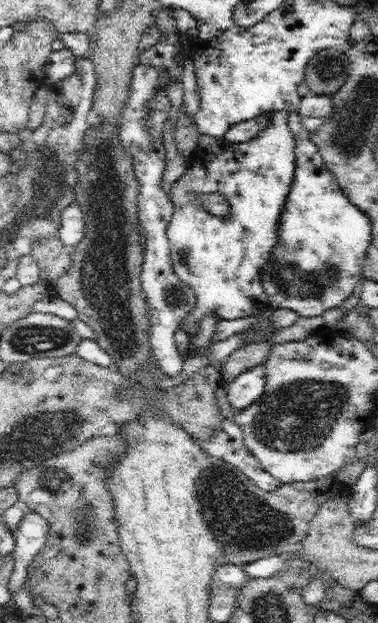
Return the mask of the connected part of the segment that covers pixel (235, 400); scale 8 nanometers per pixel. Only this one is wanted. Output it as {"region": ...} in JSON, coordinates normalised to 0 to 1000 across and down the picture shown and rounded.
{"region":[[[693,584],[638,597],[622,612],[603,616],[603,642],[616,653],[619,665],[659,655],[696,632],[701,616],[704,600]]]}

